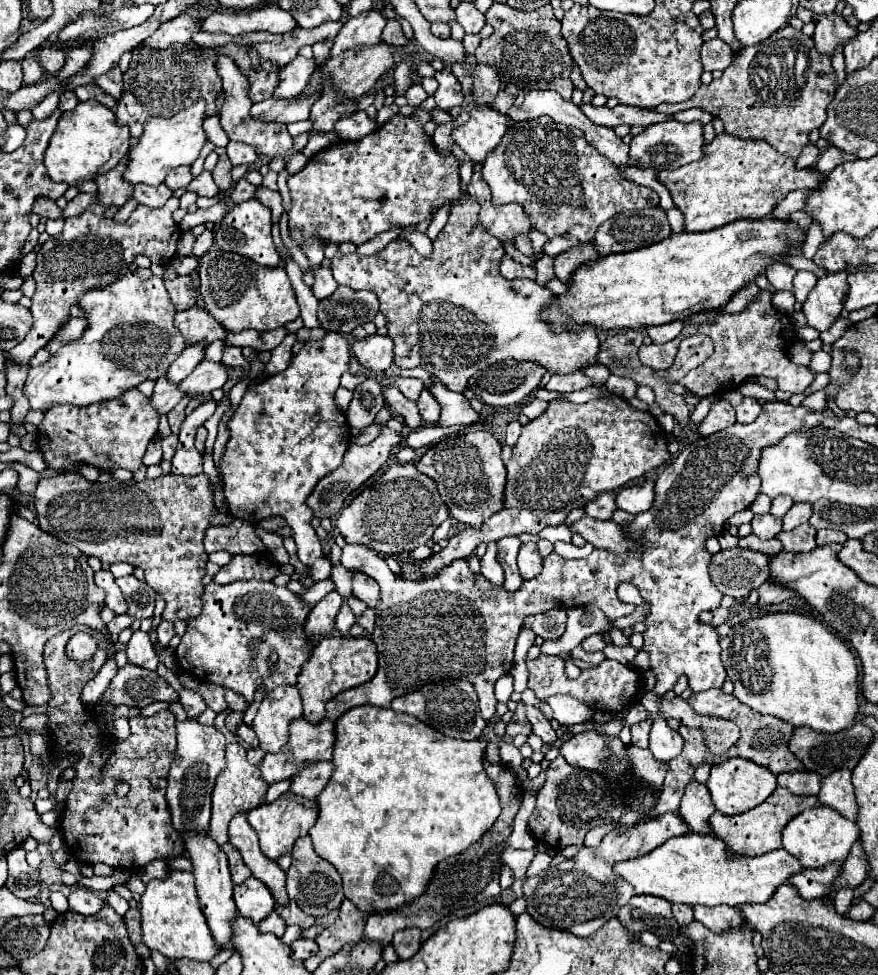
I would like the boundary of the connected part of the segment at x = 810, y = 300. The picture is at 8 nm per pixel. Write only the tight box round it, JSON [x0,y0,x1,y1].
[802,272,848,332]

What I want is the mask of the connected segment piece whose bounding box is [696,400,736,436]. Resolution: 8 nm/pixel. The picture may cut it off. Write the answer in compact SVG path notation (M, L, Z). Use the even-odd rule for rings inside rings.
M718 400L710 406L710 412L708 416L698 424L698 434L700 436L710 436L722 428L728 428L736 422L736 416L734 416L734 410L730 408L730 404L726 404L724 400Z

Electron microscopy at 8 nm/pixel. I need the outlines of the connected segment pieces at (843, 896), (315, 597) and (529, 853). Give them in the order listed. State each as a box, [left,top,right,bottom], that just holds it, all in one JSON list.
[[834,888,854,914],[302,578,334,604],[502,848,536,878]]

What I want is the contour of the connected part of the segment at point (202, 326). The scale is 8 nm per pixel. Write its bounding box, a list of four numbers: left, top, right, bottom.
[176,304,226,346]

